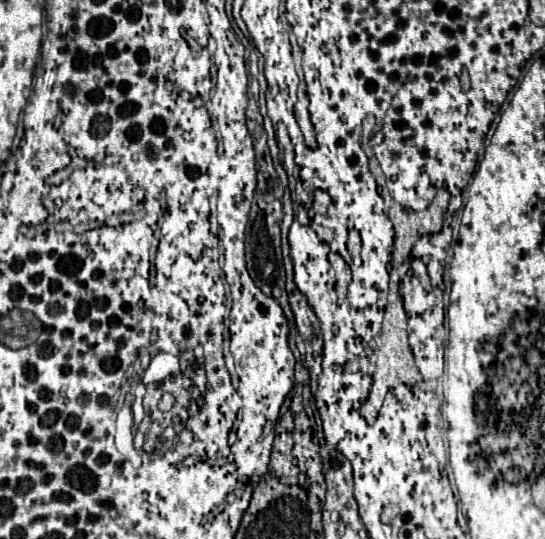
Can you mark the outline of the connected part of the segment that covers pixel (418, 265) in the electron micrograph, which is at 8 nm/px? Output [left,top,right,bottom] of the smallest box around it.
[411,258,432,291]

